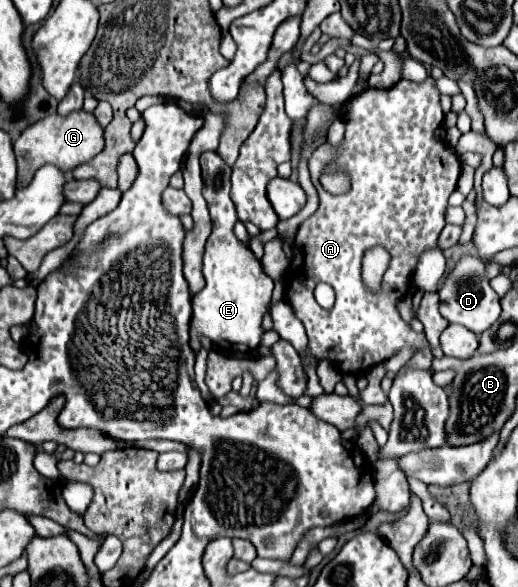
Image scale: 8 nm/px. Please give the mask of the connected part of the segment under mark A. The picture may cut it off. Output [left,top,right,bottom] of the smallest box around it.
[286,76,460,374]

